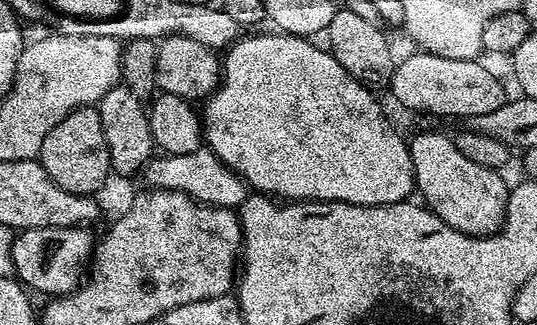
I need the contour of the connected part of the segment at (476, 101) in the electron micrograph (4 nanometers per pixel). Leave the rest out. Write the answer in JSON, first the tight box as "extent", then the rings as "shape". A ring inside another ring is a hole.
{"extent":[389,53,505,115],"shape":[[[414,53],[408,59],[400,58],[395,64],[395,72],[391,78],[389,94],[403,107],[411,111],[420,111],[423,115],[480,115],[481,113],[493,113],[505,102],[503,87],[499,79],[487,67],[482,67],[482,62],[473,59],[450,59],[440,55],[426,53]]]}

